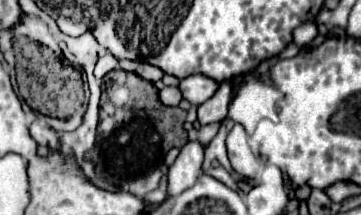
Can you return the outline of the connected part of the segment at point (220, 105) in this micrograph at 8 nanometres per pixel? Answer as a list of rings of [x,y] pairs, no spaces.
[[[225,82],[219,86],[217,94],[213,98],[209,98],[207,102],[203,102],[197,110],[197,120],[201,126],[211,124],[211,122],[221,122],[227,116],[227,108],[229,108],[229,96],[231,96],[231,84]]]

